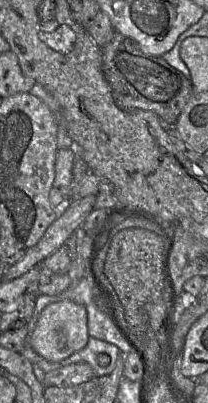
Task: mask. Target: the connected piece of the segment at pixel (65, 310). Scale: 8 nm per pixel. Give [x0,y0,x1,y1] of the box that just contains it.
[30,301,88,362]

